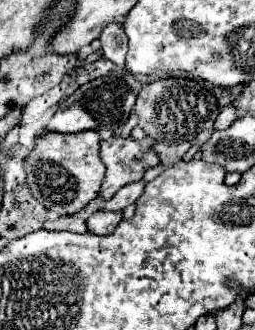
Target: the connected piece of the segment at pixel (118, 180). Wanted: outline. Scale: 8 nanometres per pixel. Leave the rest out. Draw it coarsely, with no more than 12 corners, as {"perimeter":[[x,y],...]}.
{"perimeter":[[132,136],[102,140],[106,178],[100,198],[142,180],[160,164]]}

